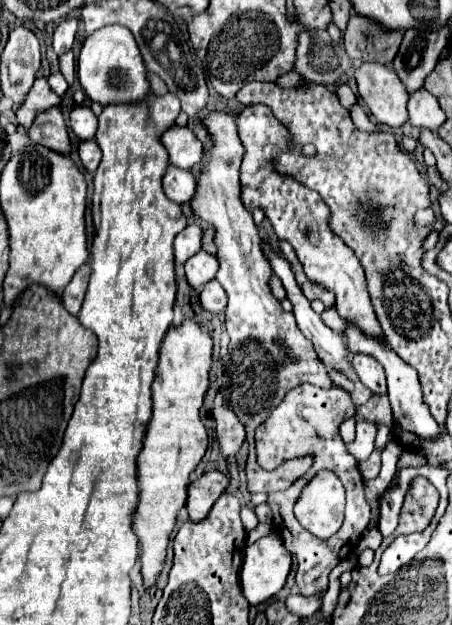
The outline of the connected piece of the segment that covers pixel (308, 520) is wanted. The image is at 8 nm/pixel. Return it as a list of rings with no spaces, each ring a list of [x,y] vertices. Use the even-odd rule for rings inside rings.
[[[320,471],[302,489],[294,515],[312,535],[326,539],[338,531],[344,520],[345,489],[332,471]]]

